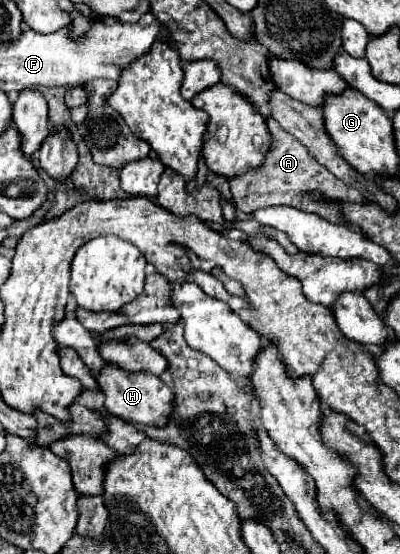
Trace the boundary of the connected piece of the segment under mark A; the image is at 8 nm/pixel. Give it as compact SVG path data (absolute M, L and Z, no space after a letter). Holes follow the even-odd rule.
M269 118L267 126L269 126L271 136L273 136L273 142L271 142L273 146L267 152L263 166L259 166L259 170L251 170L243 176L235 176L229 180L231 194L233 194L237 208L245 214L251 214L251 212L255 212L259 208L267 208L267 206L293 206L293 208L299 208L303 212L321 214L331 224L347 224L335 202L363 204L365 198L361 196L361 192L347 186L345 182L339 182L327 168L319 166L319 162L315 162L315 158L311 158L309 150L303 148L303 144L293 134L287 134L279 126L279 122ZM309 192L321 192L325 202L309 198L307 196Z

